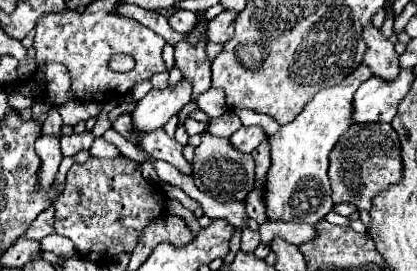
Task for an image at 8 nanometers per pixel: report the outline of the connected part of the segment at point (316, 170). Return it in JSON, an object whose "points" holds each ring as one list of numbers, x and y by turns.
{"points":[[359,64,347,80,317,92,293,122,281,126,273,136,269,136,271,168,267,172,265,192,269,220,319,222,333,210,331,186,327,178,329,152,337,144,339,136,353,124,353,94,371,76,371,70,365,64]]}

